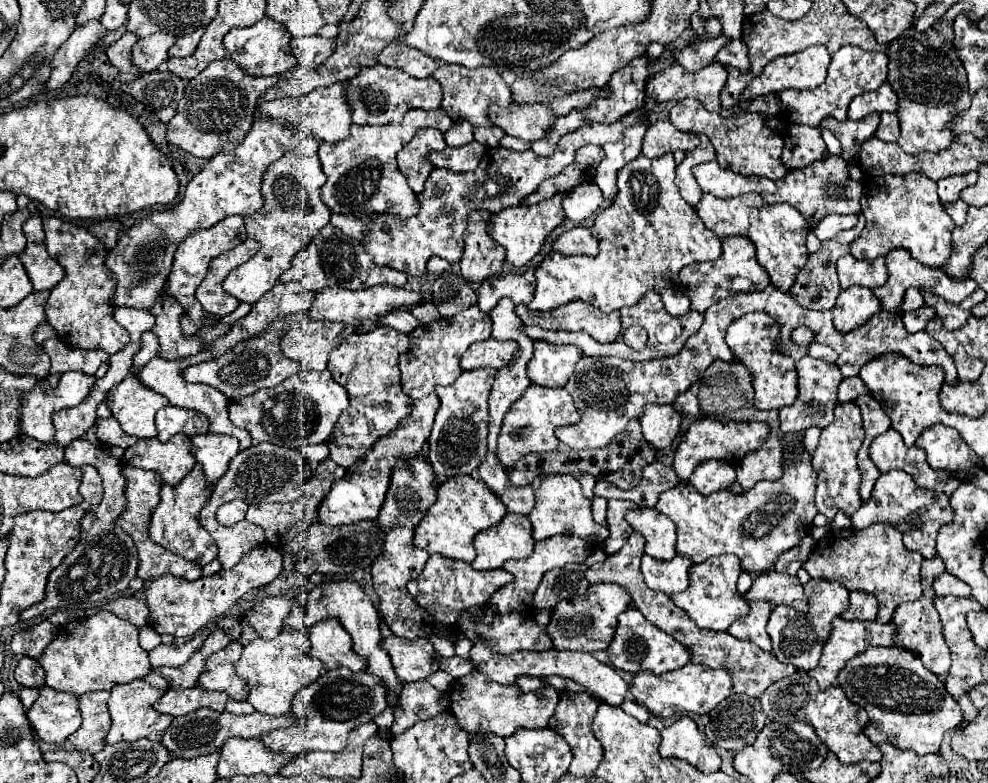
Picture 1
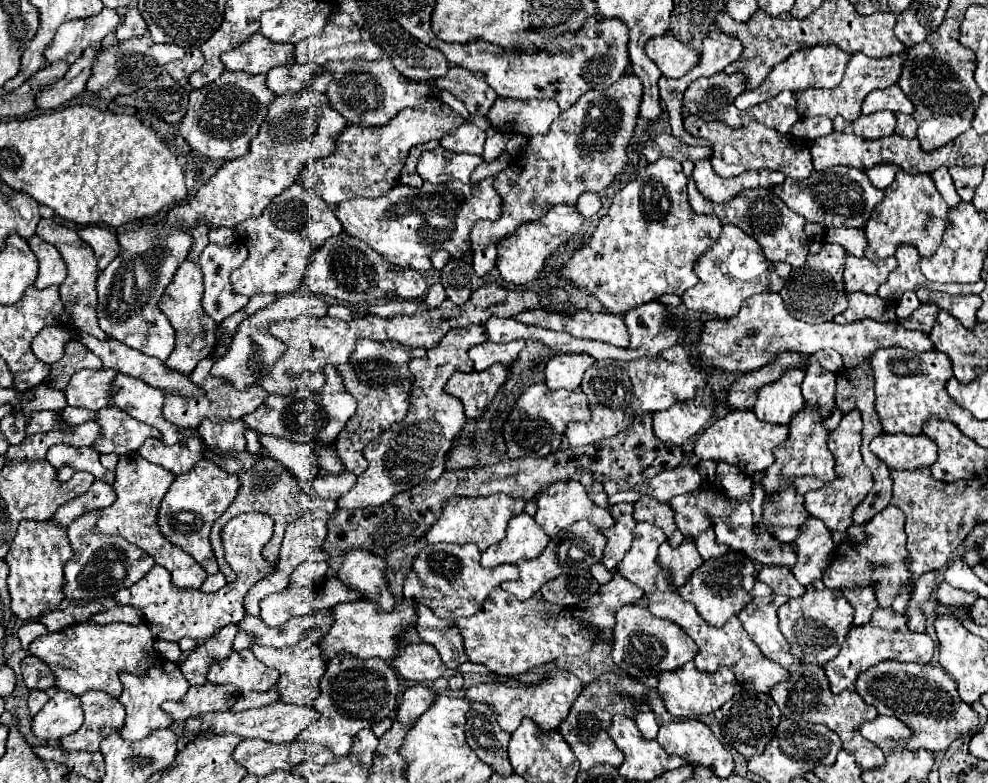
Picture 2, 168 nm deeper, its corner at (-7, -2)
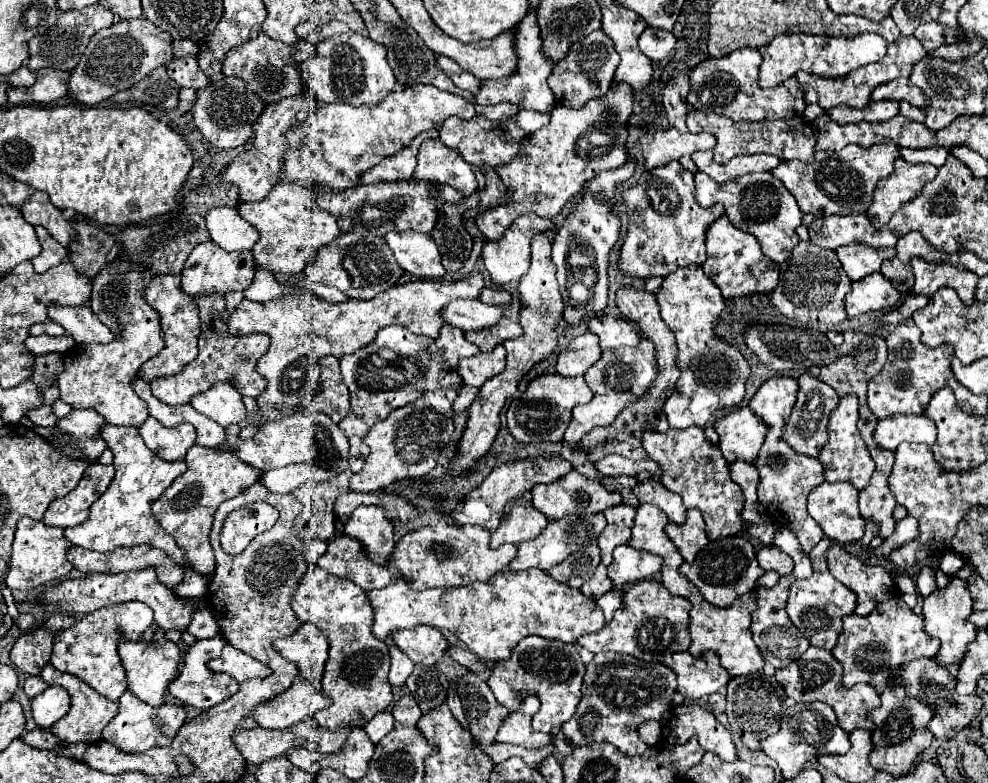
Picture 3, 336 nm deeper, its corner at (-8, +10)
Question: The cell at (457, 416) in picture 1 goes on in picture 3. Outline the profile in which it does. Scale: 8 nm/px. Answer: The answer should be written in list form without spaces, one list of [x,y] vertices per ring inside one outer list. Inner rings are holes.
[[[495,346],[491,352],[479,352],[471,358],[461,358],[457,364],[457,372],[463,378],[463,384],[481,388],[489,378],[501,374],[505,370],[505,348]]]

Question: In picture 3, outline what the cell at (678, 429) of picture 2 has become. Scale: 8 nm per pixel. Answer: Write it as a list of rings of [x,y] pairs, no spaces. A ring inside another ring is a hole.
[[[687,266],[665,276],[659,292],[655,292],[655,298],[661,318],[675,334],[677,368],[681,370],[675,390],[665,402],[669,426],[679,430],[705,426],[717,410],[741,404],[745,396],[745,382],[751,374],[745,356],[715,334],[715,322],[725,308],[725,300],[721,290],[703,274],[701,266]]]

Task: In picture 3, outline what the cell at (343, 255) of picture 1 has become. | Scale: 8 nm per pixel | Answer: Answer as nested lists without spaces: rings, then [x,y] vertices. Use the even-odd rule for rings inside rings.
[[[341,234],[329,246],[319,250],[315,262],[305,266],[305,274],[323,284],[331,284],[341,290],[349,298],[369,300],[379,292],[389,290],[403,276],[403,270],[393,260],[393,252],[389,250],[385,238],[381,236],[361,236],[361,234]]]

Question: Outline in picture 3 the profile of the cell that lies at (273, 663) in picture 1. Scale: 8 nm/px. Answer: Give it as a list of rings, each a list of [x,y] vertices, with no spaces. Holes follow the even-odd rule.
[[[303,624],[301,630],[297,630],[293,636],[277,640],[273,648],[283,658],[295,662],[299,674],[307,678],[317,690],[321,690],[321,678],[323,678],[323,666],[327,662],[329,642],[317,626]]]

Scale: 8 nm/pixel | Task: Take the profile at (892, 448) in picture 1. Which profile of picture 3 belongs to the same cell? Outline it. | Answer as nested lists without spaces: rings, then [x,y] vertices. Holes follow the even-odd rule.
[[[893,416],[879,420],[873,438],[879,446],[895,450],[901,442],[917,442],[933,446],[937,426],[927,416]]]

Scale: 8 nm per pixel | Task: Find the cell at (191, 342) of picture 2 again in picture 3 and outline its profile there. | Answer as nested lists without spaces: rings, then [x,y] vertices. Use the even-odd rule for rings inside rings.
[[[153,276],[149,286],[145,288],[145,302],[157,310],[159,320],[161,320],[161,330],[163,330],[163,350],[159,354],[155,354],[153,358],[149,358],[141,370],[139,370],[139,378],[151,382],[153,378],[159,376],[173,376],[177,372],[181,372],[185,368],[185,364],[189,364],[195,356],[197,356],[197,336],[201,332],[201,322],[199,322],[199,310],[193,302],[193,298],[185,292],[179,290],[181,282],[179,276]]]

